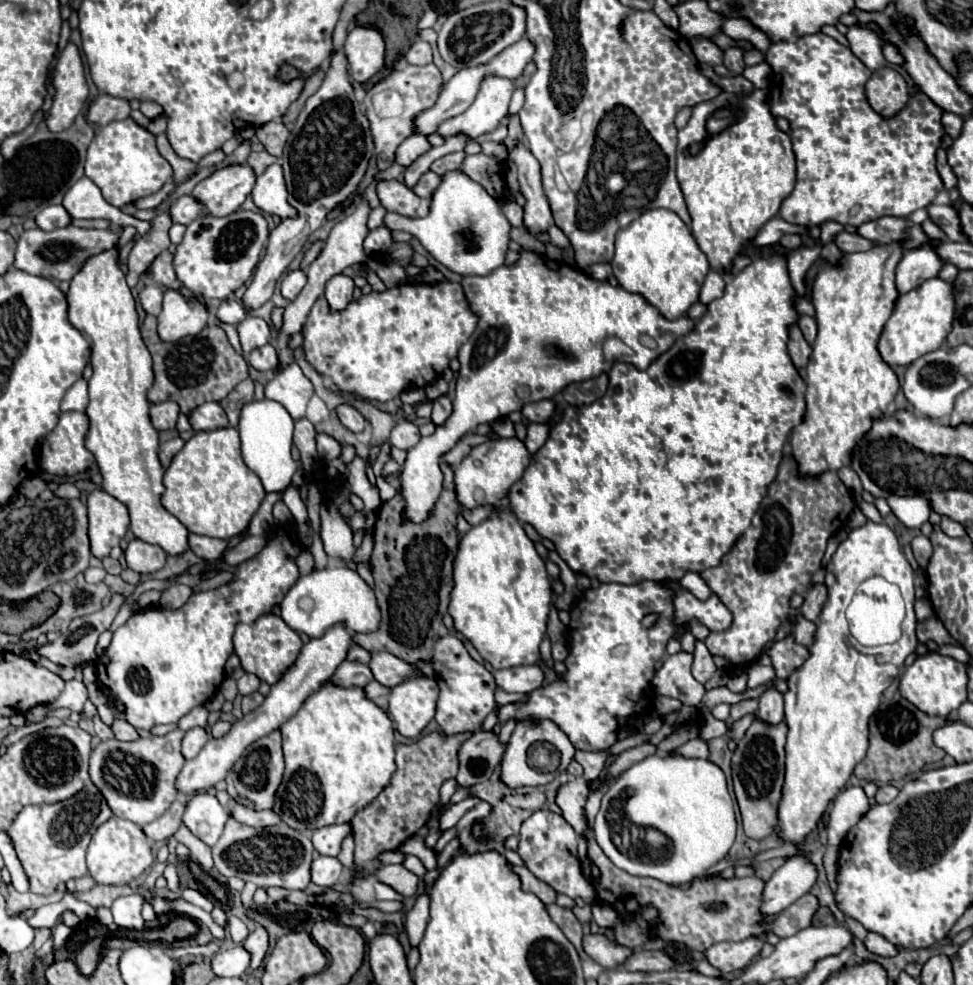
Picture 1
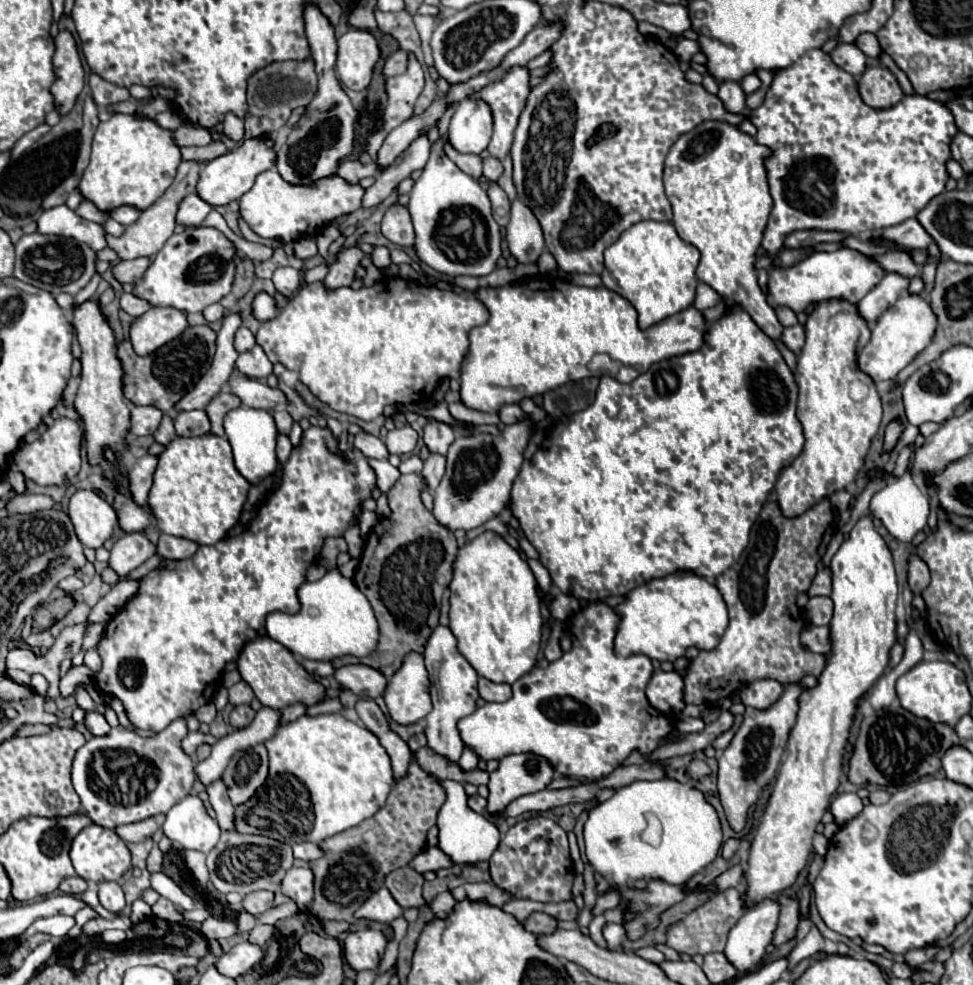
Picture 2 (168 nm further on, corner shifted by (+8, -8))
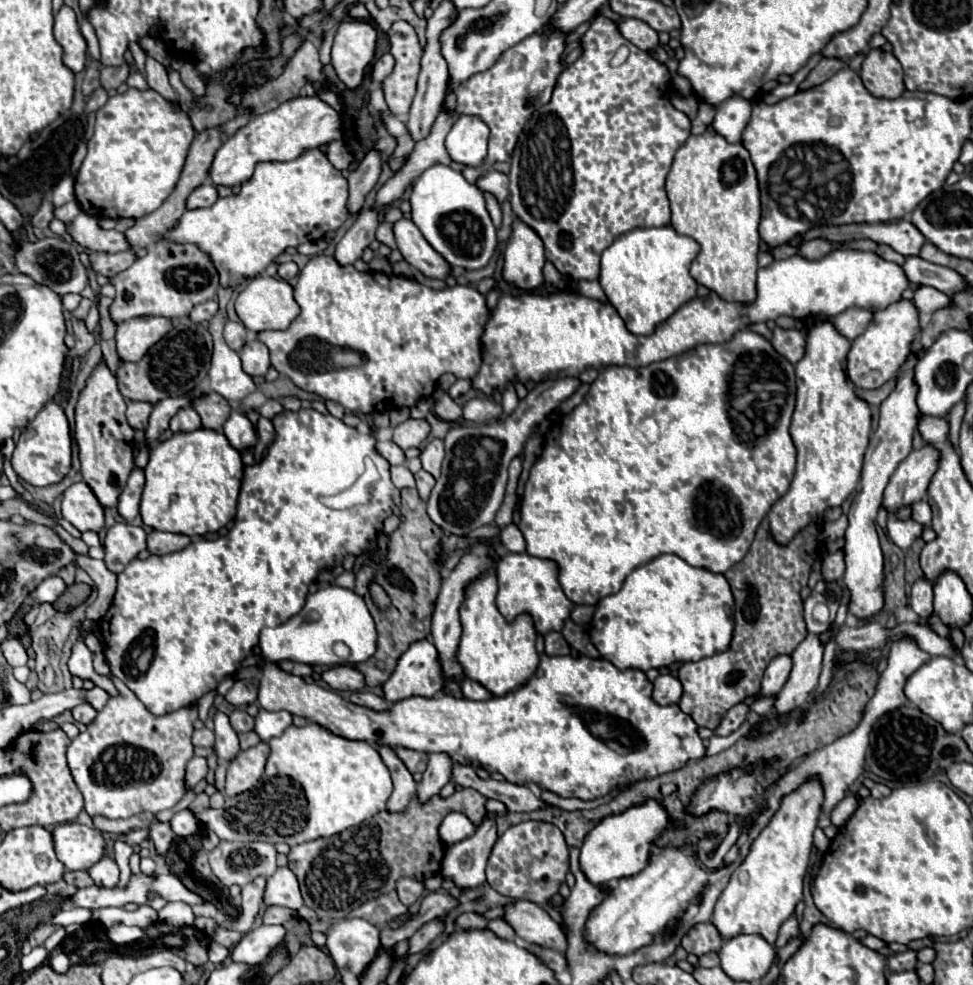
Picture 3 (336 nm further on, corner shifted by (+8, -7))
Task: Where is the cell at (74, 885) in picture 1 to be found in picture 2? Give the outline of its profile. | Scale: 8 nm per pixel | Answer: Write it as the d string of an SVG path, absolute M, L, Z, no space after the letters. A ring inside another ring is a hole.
M72 876L72 878L66 878L66 880L62 880L62 884L60 884L60 890L64 892L64 894L70 894L70 896L78 896L78 894L84 894L84 890L86 890L86 880L82 880L80 876Z

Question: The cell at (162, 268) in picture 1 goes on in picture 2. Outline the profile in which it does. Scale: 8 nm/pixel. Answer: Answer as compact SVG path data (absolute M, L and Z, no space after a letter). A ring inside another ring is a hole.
M136 258L136 260L128 260L128 262L120 260L112 268L112 272L114 272L114 278L118 282L122 282L122 284L130 282L130 284L134 284L134 282L138 282L146 274L148 266L150 266L150 258Z

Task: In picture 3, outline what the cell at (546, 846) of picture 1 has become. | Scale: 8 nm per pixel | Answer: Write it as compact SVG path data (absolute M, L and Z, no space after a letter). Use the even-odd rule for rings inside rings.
M526 821L510 827L498 837L486 867L486 879L492 889L512 899L530 899L546 905L568 873L568 845L558 827L544 821Z

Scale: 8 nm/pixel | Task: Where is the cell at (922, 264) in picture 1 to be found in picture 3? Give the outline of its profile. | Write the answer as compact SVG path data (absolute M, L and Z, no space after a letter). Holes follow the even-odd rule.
M854 307L854 309L846 309L844 313L836 315L832 319L832 323L834 323L834 327L836 327L836 331L840 335L844 335L844 337L848 337L852 341L852 339L856 339L868 327L870 319L872 319L870 311Z

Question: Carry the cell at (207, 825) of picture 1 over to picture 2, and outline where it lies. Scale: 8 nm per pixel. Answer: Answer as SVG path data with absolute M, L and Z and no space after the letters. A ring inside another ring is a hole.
M186 796L170 808L162 830L174 844L200 850L204 854L208 854L220 838L218 822L206 814L198 796Z

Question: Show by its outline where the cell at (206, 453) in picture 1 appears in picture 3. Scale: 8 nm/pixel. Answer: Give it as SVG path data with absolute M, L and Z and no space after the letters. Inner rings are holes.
M196 429L174 433L170 439L156 443L144 467L146 485L140 501L144 525L188 537L222 529L236 515L242 467L240 453L228 443L226 435L218 431Z

